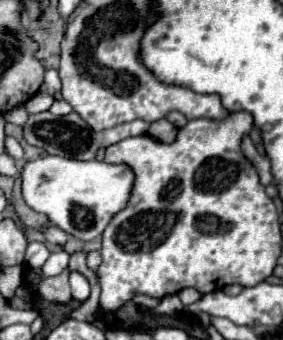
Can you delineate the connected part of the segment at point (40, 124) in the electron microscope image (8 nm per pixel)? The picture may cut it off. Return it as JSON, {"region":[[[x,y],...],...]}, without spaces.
{"region":[[[48,110],[38,112],[38,114],[30,114],[26,124],[22,126],[22,134],[24,134],[24,140],[28,144],[38,146],[38,148],[46,150],[48,154],[76,158],[76,160],[92,160],[92,158],[96,158],[100,148],[108,148],[112,144],[118,144],[124,138],[142,136],[146,132],[148,132],[148,126],[144,124],[144,120],[132,120],[132,122],[124,122],[124,124],[118,124],[114,128],[108,128],[108,130],[94,132],[76,112],[70,112],[68,116],[54,116]]]}

